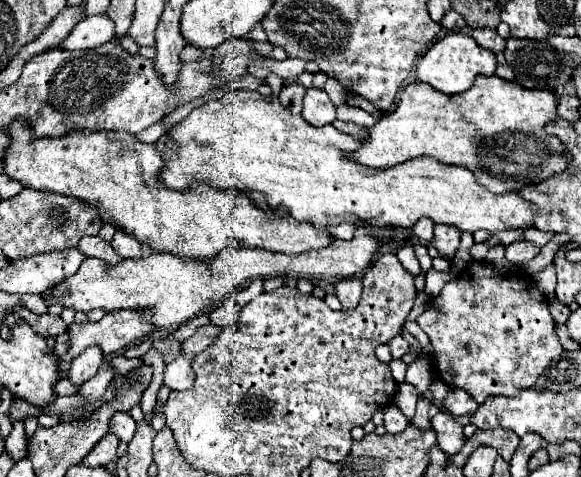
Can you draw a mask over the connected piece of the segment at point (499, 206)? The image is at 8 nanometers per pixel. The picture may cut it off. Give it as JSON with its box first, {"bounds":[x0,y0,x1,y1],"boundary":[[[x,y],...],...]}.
{"bounds":[156,92,536,232],"boundary":[[[230,92],[216,102],[208,102],[202,108],[190,112],[186,120],[176,124],[172,132],[156,142],[166,166],[162,182],[172,190],[188,190],[192,182],[206,182],[218,190],[238,188],[238,190],[258,190],[266,196],[268,206],[286,206],[290,216],[298,222],[310,222],[314,226],[328,226],[340,222],[366,222],[374,228],[382,226],[414,226],[420,218],[430,218],[434,224],[452,224],[460,230],[474,232],[478,228],[488,232],[504,230],[526,230],[536,216],[536,208],[524,202],[518,194],[492,194],[480,186],[472,170],[464,166],[448,166],[434,158],[416,158],[392,168],[376,170],[360,166],[348,158],[348,152],[356,152],[360,142],[348,134],[338,132],[332,124],[324,128],[314,128],[304,122],[302,116],[292,116],[278,98],[260,96],[260,92]]]}

